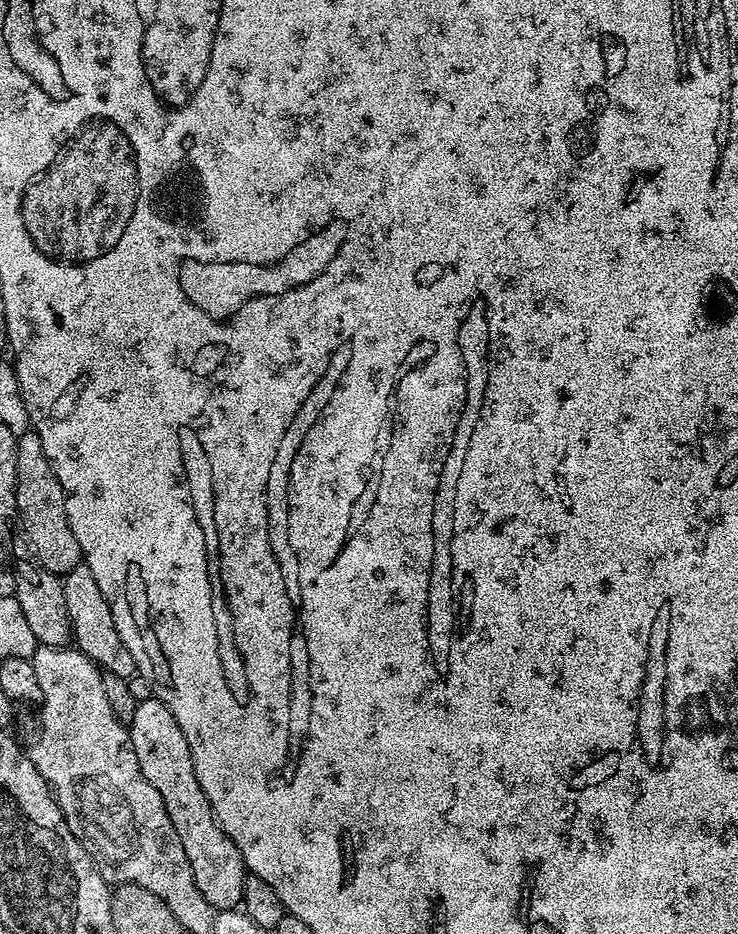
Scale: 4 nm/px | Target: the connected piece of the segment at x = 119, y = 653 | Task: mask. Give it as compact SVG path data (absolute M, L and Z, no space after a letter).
M81 562L74 570L67 572L64 577L64 593L66 594L66 614L70 614L72 640L86 658L96 663L101 672L118 674L118 678L128 681L137 675L138 658L126 650L126 642L122 642L122 634L118 634L118 626L114 626L114 614L110 614L110 602L102 598L102 590L90 566Z

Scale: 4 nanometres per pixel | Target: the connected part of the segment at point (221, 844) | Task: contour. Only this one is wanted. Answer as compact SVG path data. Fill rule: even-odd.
M141 700L134 710L134 722L127 725L127 730L138 766L142 766L142 774L146 774L146 782L162 794L162 806L166 806L166 814L170 814L178 838L182 838L182 850L186 850L190 870L194 870L194 886L198 886L202 898L206 898L216 912L239 909L246 875L244 859L238 846L234 846L218 826L210 802L206 794L202 794L202 786L198 786L190 746L186 746L186 734L182 734L174 714L170 714L160 700Z

